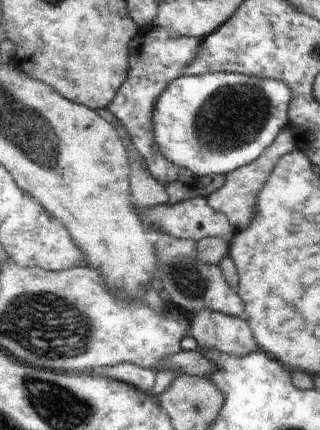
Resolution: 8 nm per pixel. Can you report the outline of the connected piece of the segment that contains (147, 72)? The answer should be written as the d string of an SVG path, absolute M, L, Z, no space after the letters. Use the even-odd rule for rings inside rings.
M145 25L130 42L129 76L123 81L113 101L106 106L107 110L117 117L130 135L130 142L142 157L149 174L157 182L168 185L179 182L179 169L167 160L155 146L152 131L152 112L157 97L166 86L174 81L182 70L194 61L198 53L200 38L198 36L172 35L166 28Z

